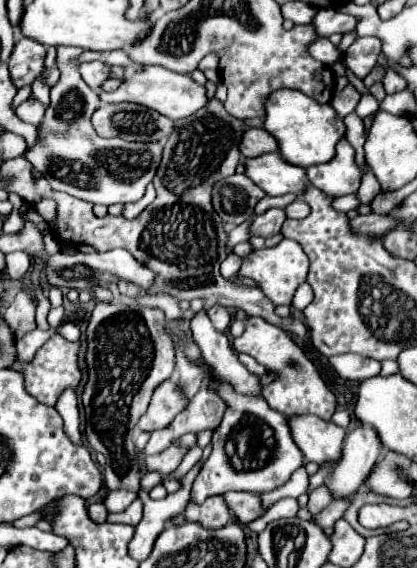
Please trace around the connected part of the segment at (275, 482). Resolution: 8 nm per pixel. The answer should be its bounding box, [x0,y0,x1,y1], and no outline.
[190,377,304,505]

